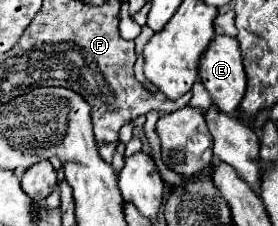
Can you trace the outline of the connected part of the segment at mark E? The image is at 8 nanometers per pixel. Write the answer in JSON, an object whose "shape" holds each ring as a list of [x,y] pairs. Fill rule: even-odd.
{"shape":[[[214,35],[208,49],[202,53],[202,57],[198,61],[198,75],[200,75],[200,81],[204,83],[204,87],[208,89],[208,93],[212,95],[212,101],[218,107],[218,111],[226,113],[226,115],[236,115],[240,99],[246,91],[246,73],[242,67],[238,39],[230,37],[230,35]]]}

